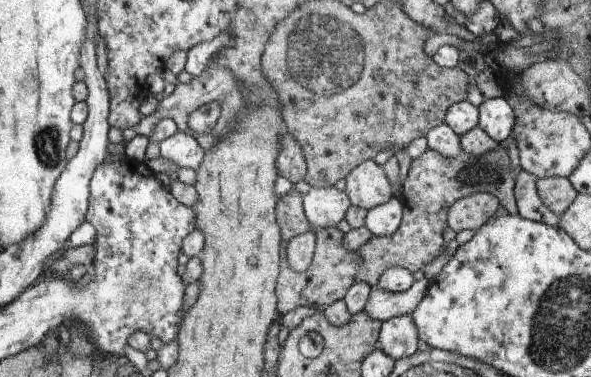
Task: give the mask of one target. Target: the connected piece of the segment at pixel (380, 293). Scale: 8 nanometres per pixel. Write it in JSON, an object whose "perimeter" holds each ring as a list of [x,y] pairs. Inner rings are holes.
{"perimeter":[[[424,277],[415,281],[413,286],[403,292],[371,288],[371,295],[367,299],[364,311],[381,322],[390,320],[392,317],[412,315],[429,291],[430,282]]]}

